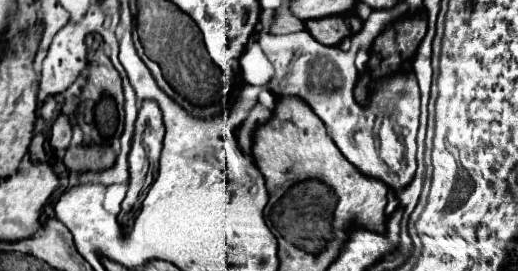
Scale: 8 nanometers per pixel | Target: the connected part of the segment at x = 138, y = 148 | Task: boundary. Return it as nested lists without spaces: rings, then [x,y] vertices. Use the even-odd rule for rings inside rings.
[[[142,101],[138,109],[136,129],[132,137],[130,147],[130,187],[126,193],[126,199],[122,201],[122,211],[118,219],[126,219],[136,209],[136,201],[144,183],[146,173],[158,165],[158,155],[162,149],[164,139],[164,123],[162,123],[162,111],[156,101]]]

